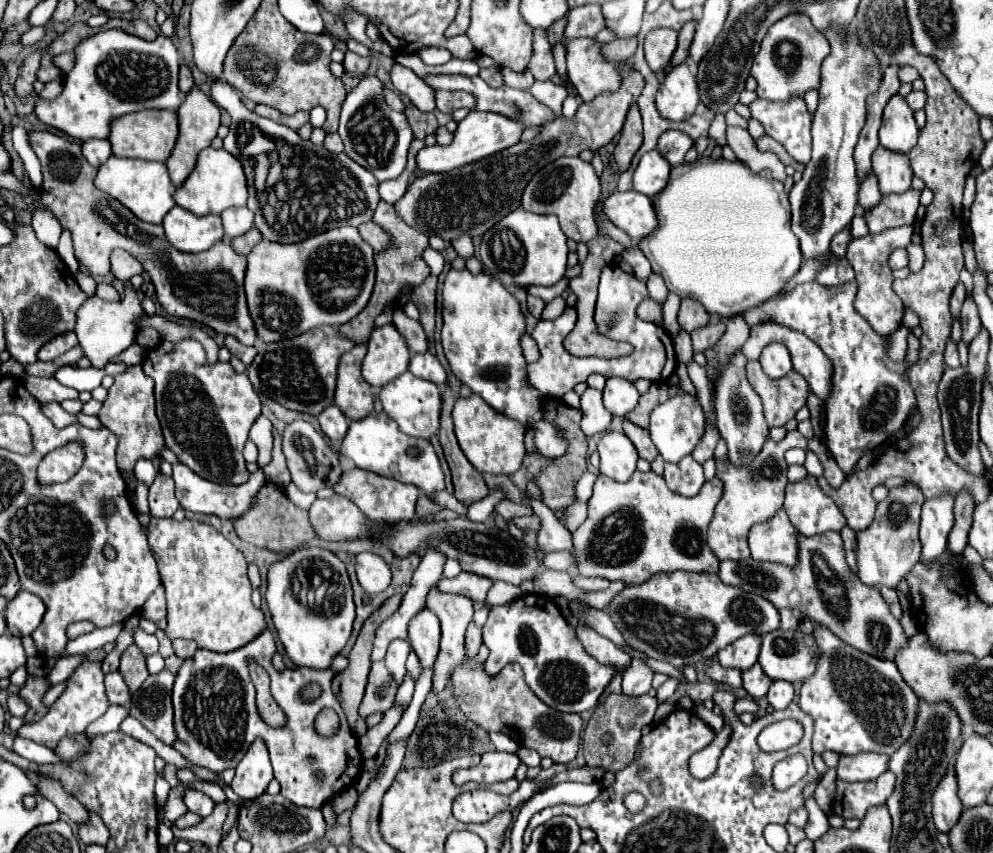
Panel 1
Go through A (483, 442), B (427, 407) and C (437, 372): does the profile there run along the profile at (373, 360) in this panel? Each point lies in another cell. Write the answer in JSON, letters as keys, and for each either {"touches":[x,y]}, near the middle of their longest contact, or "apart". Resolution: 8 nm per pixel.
{"A":"apart","B":{"touches":[392,379]},"C":{"touches":[408,362]}}

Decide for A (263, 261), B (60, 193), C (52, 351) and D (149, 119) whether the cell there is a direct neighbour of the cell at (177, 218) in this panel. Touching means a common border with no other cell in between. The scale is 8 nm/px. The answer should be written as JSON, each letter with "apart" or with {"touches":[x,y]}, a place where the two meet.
{"A":"apart","B":{"touches":[183,251]},"C":"apart","D":"apart"}

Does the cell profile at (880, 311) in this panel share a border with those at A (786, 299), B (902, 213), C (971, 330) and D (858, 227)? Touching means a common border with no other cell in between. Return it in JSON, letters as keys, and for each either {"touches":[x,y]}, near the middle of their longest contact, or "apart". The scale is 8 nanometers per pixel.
{"A":{"touches":[862,316]},"B":{"touches":[891,228]},"C":"apart","D":{"touches":[861,237]}}

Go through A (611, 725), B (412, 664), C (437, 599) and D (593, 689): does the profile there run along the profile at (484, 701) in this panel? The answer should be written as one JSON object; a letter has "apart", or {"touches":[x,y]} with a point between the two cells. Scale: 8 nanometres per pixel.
{"A":{"touches":[581,735]},"B":"apart","C":{"touches":[464,652]},"D":{"touches":[530,688]}}

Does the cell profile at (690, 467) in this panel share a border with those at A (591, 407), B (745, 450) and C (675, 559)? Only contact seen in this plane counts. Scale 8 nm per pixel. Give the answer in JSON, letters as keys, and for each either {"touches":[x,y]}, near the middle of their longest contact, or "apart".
{"A":"apart","B":"apart","C":{"touches":[680,493]}}

